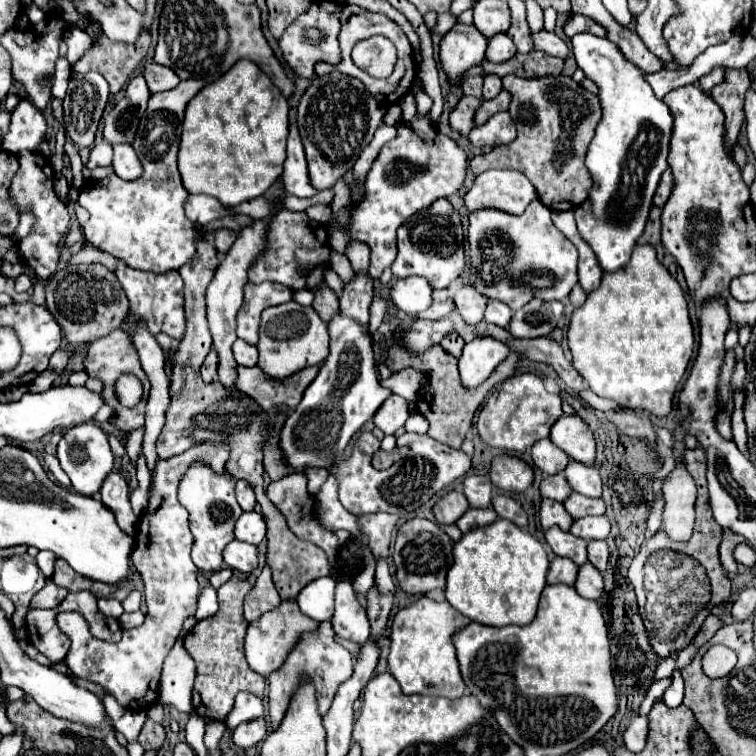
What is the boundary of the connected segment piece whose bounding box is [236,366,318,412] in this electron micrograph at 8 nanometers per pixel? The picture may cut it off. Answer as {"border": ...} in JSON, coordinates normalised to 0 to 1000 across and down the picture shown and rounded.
{"border":[[[315,484],[315,505],[312,513],[336,526],[347,542],[360,542],[362,537],[381,537],[381,542],[389,542],[394,532],[399,529],[402,516],[407,508],[418,500],[421,484],[397,489],[394,495],[386,495],[384,500],[357,500],[352,492],[347,492],[341,484],[323,487]]]}

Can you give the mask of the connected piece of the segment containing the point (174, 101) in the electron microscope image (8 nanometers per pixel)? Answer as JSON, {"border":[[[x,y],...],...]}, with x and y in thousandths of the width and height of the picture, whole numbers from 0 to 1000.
{"border":[[[259,103],[241,106],[233,116],[198,127],[175,190],[190,222],[185,235],[161,238],[153,230],[143,230],[119,246],[111,246],[106,254],[103,270],[119,283],[119,291],[111,299],[111,315],[127,328],[161,341],[175,354],[201,360],[235,357],[259,333],[257,317],[265,315],[265,304],[243,283],[249,254],[243,251],[233,222],[233,201],[243,143],[270,111],[272,108]]]}

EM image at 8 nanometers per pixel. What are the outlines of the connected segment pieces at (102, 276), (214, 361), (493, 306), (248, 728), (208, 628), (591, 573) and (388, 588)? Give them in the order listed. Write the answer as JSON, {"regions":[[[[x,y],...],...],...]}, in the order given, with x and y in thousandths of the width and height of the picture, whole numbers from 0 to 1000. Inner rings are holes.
{"regions":[[[[122,349],[116,354],[101,354],[95,360],[74,360],[66,370],[58,373],[61,381],[61,407],[66,415],[74,421],[79,429],[87,450],[90,450],[90,463],[87,466],[71,466],[66,474],[66,484],[40,508],[42,519],[58,519],[66,511],[71,511],[74,500],[85,492],[93,468],[98,466],[101,455],[116,455],[130,447],[138,447],[148,437],[153,437],[167,415],[169,415],[169,394],[161,386],[159,373],[153,370],[151,360],[146,360],[135,349]]],[[[278,463],[278,468],[272,471],[267,487],[265,487],[265,495],[272,505],[283,505],[286,503],[286,487],[288,487],[288,471],[283,463]]],[[[646,397],[643,413],[640,413],[640,423],[648,426],[648,429],[669,434],[675,429],[675,423],[677,423],[677,410],[669,402],[664,402],[664,399]]],[[[339,950],[339,952],[331,952],[331,955],[320,955],[310,963],[310,984],[315,989],[333,989],[339,987],[341,981],[347,981],[352,974],[352,955],[349,950]]],[[[307,762],[299,772],[288,778],[291,807],[280,817],[265,820],[254,831],[254,836],[249,836],[243,844],[246,862],[259,876],[259,902],[257,902],[257,915],[254,915],[254,931],[257,931],[259,944],[275,952],[296,955],[310,934],[312,915],[328,913],[333,918],[347,921],[349,907],[352,907],[352,897],[331,886],[323,870],[323,839],[325,839],[328,823],[320,815],[320,794],[331,780],[333,775],[325,767]]],[[[772,743],[765,754],[765,765],[762,765],[759,778],[767,788],[788,794],[796,786],[796,778],[799,778],[796,759],[791,754],[786,754],[786,749],[780,749],[780,743]]],[[[508,739],[501,741],[497,749],[497,775],[500,775],[500,783],[503,786],[521,786],[524,775],[516,765],[516,757],[513,757],[513,743]]]]}

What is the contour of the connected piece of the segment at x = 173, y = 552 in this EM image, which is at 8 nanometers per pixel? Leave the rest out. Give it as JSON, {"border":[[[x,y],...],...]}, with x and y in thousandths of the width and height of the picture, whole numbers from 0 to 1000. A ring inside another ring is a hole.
{"border":[[[267,585],[254,590],[251,595],[222,606],[209,608],[201,632],[201,653],[193,680],[185,685],[180,696],[180,725],[175,733],[175,743],[190,767],[190,791],[193,791],[193,820],[188,828],[164,833],[159,849],[135,849],[132,844],[122,844],[119,831],[108,812],[101,810],[79,810],[74,815],[77,831],[93,844],[95,854],[87,865],[90,884],[111,899],[127,902],[146,913],[159,934],[196,939],[209,923],[209,899],[214,889],[214,876],[220,865],[228,860],[230,849],[241,836],[241,823],[259,810],[259,791],[265,786],[265,772],[259,767],[262,751],[251,738],[251,728],[257,712],[249,698],[249,675],[235,664],[235,638],[241,627],[257,611],[267,611],[283,622],[283,627],[299,624],[299,611],[304,603],[304,590],[296,585]]]}

